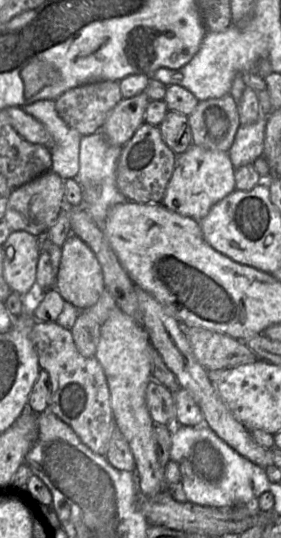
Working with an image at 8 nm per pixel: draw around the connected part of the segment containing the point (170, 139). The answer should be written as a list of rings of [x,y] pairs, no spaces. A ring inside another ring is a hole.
[[[168,110],[159,129],[163,141],[177,156],[185,152],[192,144],[188,117],[182,113]]]

